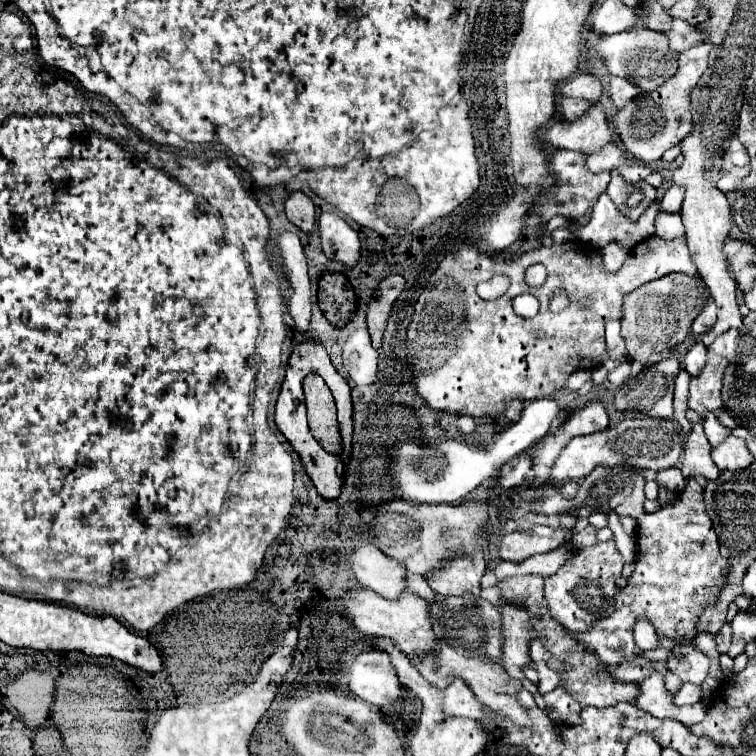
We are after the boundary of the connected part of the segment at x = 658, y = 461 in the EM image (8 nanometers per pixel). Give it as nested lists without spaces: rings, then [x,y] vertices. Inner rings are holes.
[[[656,417],[624,419],[614,429],[608,427],[592,435],[574,437],[554,461],[550,477],[554,483],[572,481],[572,479],[576,481],[590,475],[598,465],[614,467],[620,463],[634,463],[640,469],[662,471],[662,469],[676,467],[682,447],[684,447],[684,437],[680,435],[680,427],[676,427],[672,419],[656,419]]]

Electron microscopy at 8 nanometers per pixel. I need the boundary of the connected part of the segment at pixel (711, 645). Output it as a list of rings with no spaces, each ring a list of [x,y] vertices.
[[[700,633],[695,637],[695,647],[708,657],[719,658],[720,654],[716,649],[715,636],[711,633]]]

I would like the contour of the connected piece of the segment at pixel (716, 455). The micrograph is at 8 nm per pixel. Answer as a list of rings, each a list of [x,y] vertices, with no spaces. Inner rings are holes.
[[[730,435],[722,445],[712,449],[712,459],[720,471],[740,471],[754,463],[754,455],[746,447],[746,441]]]

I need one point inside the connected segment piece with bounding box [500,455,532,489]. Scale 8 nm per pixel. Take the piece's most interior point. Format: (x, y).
(517, 475)

